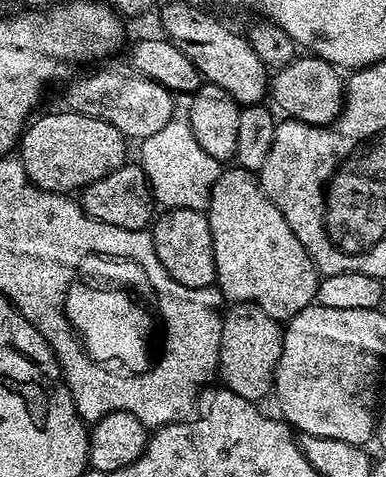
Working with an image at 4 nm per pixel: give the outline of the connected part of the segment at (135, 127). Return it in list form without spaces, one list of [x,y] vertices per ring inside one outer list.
[[[114,62],[95,67],[98,69],[87,76],[75,75],[66,88],[65,107],[69,111],[79,112],[88,118],[100,118],[100,122],[116,126],[116,130],[120,130],[120,134],[131,141],[141,142],[152,138],[152,134],[157,134],[162,127],[168,126],[168,122],[176,114],[175,97],[164,86],[160,86],[160,82],[140,74],[129,63],[110,63]]]

